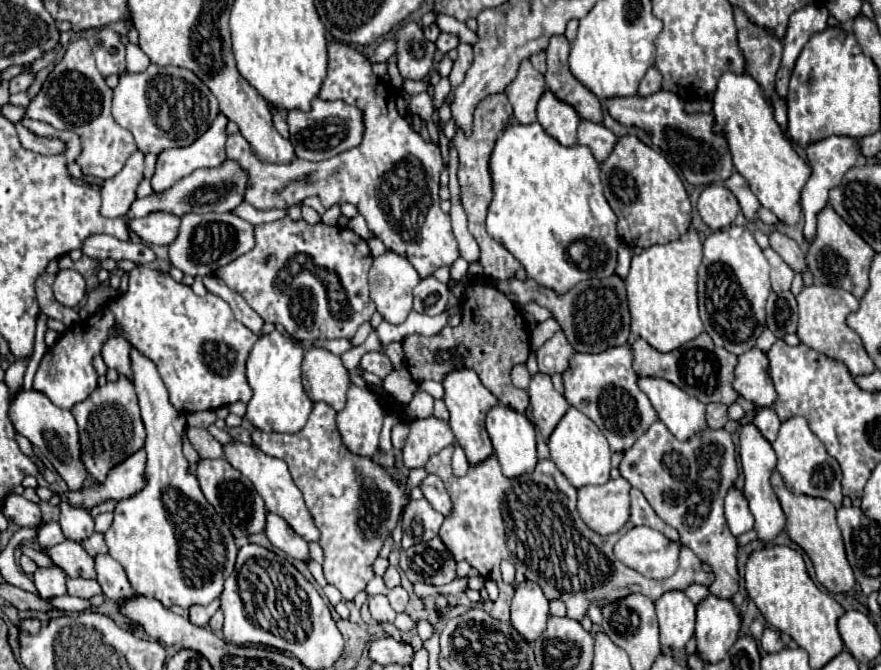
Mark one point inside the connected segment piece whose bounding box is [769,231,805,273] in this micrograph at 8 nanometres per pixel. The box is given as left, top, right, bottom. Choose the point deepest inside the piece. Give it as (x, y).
(785, 246)

